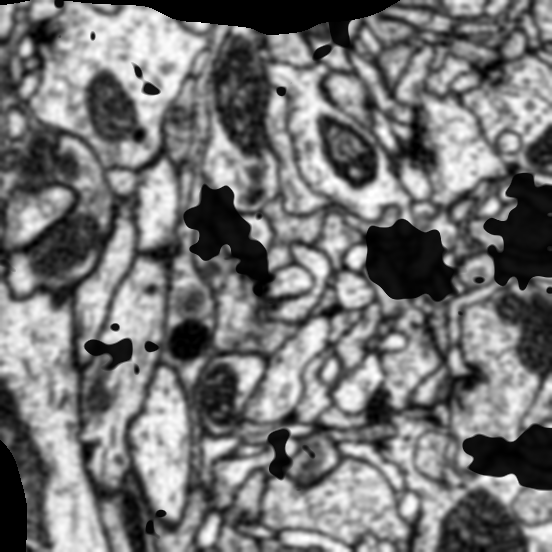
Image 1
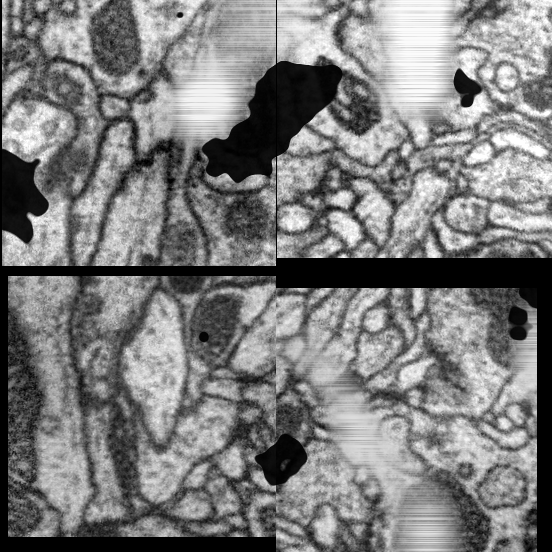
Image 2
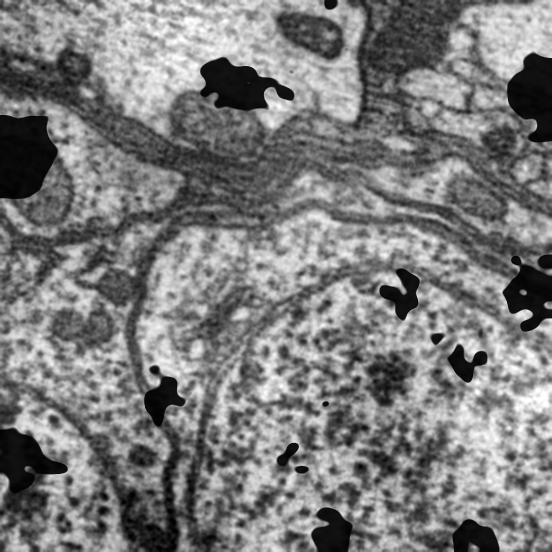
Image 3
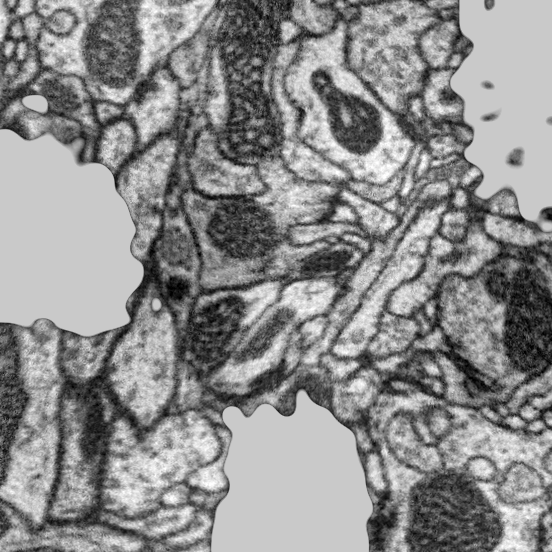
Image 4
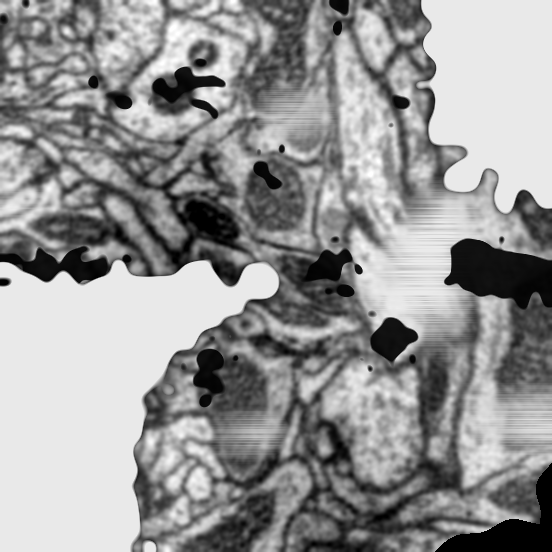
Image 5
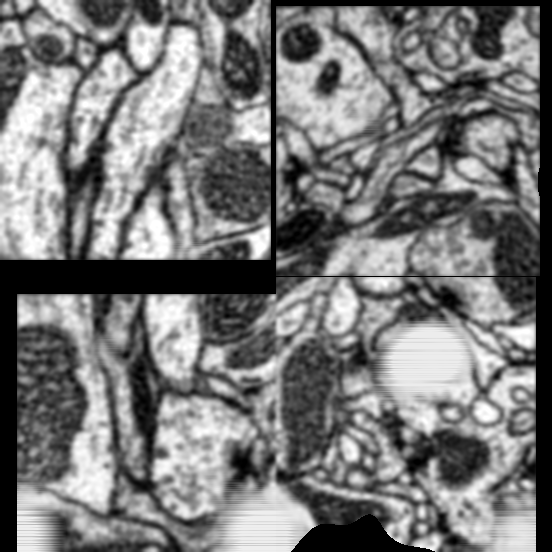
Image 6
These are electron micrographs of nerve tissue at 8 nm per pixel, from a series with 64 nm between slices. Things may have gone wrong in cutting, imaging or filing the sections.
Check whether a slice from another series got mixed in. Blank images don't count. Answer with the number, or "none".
3

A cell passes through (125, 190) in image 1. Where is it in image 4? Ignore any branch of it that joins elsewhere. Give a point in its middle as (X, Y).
(107, 113)

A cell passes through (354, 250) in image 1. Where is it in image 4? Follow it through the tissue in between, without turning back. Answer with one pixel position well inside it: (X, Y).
(343, 214)

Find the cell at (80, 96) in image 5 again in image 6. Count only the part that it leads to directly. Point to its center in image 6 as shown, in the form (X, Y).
(429, 84)

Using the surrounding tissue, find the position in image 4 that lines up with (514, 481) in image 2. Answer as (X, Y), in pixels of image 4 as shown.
(530, 476)

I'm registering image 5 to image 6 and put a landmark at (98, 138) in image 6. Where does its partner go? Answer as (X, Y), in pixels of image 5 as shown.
(407, 135)

